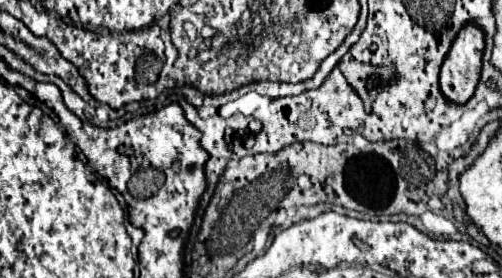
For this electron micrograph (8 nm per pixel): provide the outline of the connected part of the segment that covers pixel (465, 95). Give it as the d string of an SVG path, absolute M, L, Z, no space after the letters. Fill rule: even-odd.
M463 26L441 66L441 90L447 100L467 102L481 76L481 58L485 50L485 32L481 26Z

